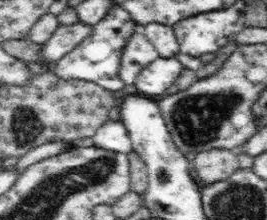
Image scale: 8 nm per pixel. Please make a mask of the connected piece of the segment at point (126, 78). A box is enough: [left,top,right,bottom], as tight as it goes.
[119,30,159,85]

